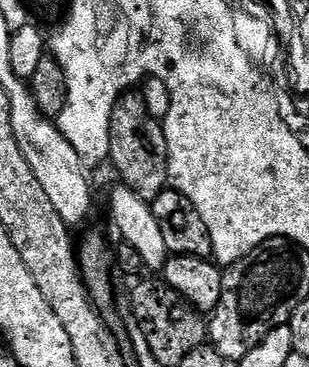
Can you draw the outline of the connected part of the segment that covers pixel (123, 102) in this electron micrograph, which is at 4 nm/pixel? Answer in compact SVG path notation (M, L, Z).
M140 91L121 94L110 115L110 165L120 172L119 180L133 189L140 198L152 202L164 189L169 188L168 144L163 124L146 109Z

